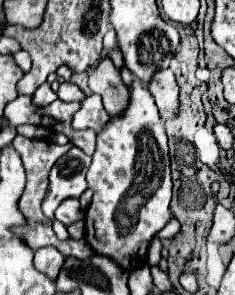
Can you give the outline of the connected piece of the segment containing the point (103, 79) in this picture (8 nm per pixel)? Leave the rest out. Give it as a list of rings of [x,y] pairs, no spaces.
[[[104,55],[98,61],[98,67],[90,73],[88,87],[92,89],[92,93],[98,93],[102,97],[102,103],[104,103],[104,109],[108,111],[108,115],[112,115],[112,117],[120,115],[126,109],[128,87],[122,83],[120,71]]]

